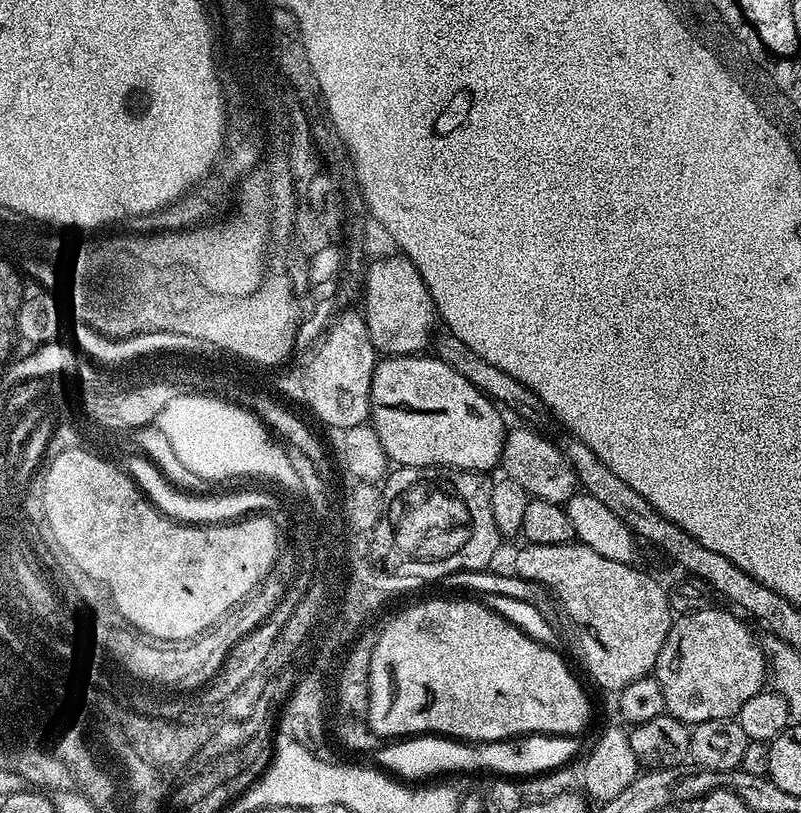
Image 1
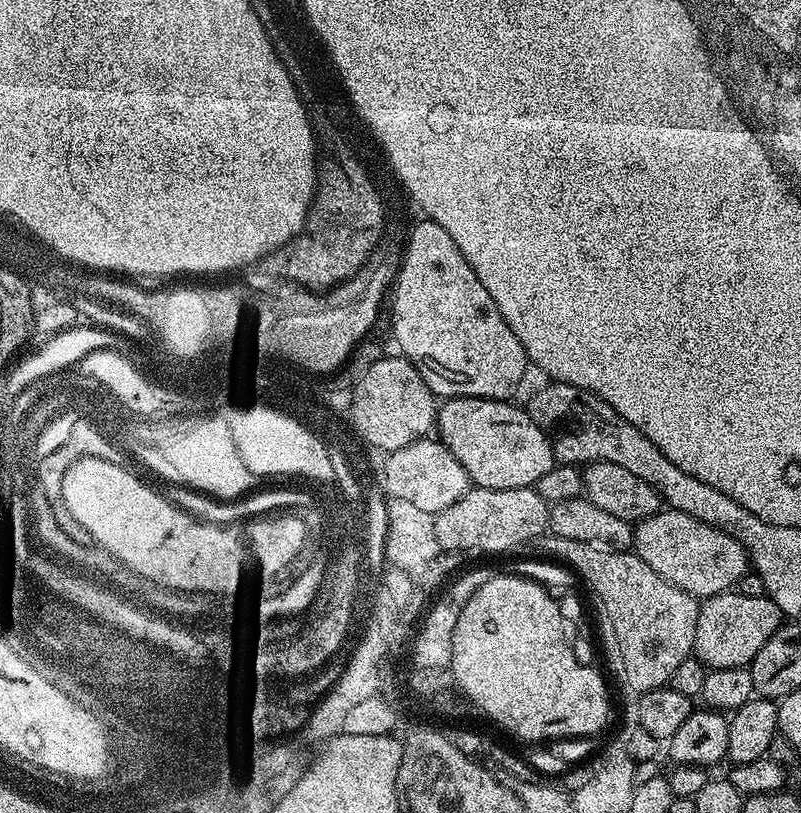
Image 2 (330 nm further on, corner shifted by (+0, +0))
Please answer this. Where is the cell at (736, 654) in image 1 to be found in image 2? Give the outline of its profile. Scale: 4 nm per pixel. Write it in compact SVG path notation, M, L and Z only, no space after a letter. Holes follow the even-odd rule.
M739 590L720 592L709 596L700 604L696 631L695 659L709 669L742 668L766 646L768 639L782 627L782 613L769 595L750 598Z

